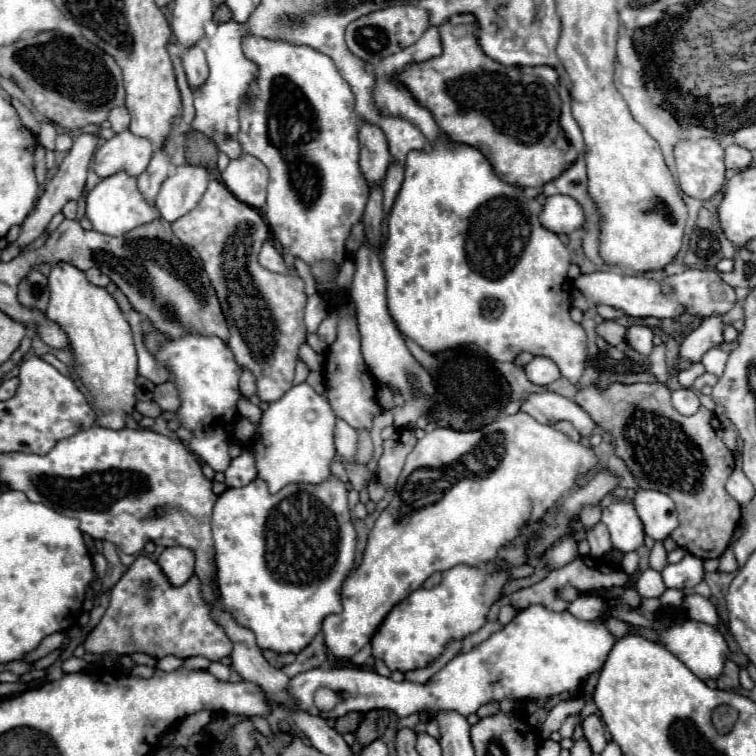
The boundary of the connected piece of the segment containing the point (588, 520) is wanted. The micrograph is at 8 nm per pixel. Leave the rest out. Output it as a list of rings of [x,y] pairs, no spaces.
[[[591,504],[591,506],[583,506],[579,512],[581,522],[585,524],[585,528],[597,524],[601,520],[601,504]]]

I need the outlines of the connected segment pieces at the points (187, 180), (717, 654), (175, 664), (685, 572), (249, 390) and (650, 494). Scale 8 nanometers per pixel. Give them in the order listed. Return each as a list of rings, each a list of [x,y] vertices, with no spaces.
[[[195,164],[177,166],[175,172],[161,184],[155,200],[161,218],[165,218],[167,222],[175,222],[177,218],[193,210],[201,196],[205,194],[209,180],[211,172],[203,166]]]
[[[685,620],[685,624],[681,626],[669,626],[665,632],[659,632],[663,646],[673,652],[695,676],[699,676],[701,680],[707,678],[717,678],[725,666],[725,660],[729,658],[729,648],[721,636],[721,632],[715,626],[703,624],[703,622],[695,622],[695,620]]]
[[[165,656],[165,658],[159,658],[157,660],[157,666],[155,668],[165,670],[165,672],[171,672],[171,670],[177,670],[181,664],[183,664],[181,658],[169,658],[169,656]]]
[[[687,554],[677,564],[667,564],[661,572],[665,586],[677,588],[677,590],[697,586],[703,580],[703,574],[705,574],[703,572],[703,560],[693,556],[693,554]]]
[[[247,374],[247,376],[241,376],[241,382],[239,382],[239,388],[241,388],[241,394],[245,398],[253,396],[257,392],[257,386],[255,386],[255,378],[253,374]]]
[[[639,488],[633,498],[635,510],[645,526],[645,534],[655,540],[665,540],[677,528],[677,512],[673,500],[657,490]]]

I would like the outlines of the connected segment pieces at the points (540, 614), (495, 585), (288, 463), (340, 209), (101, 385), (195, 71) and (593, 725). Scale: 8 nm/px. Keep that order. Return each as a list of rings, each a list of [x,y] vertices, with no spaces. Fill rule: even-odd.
[[[529,606],[495,632],[489,640],[479,644],[467,654],[457,654],[449,660],[427,684],[413,682],[395,682],[387,676],[377,674],[375,670],[365,670],[359,666],[345,668],[313,668],[309,672],[297,674],[289,682],[291,698],[299,708],[309,714],[319,714],[313,704],[313,694],[317,688],[325,686],[339,694],[339,704],[323,714],[325,718],[339,718],[347,712],[369,712],[375,708],[393,710],[397,716],[409,716],[413,712],[429,710],[457,710],[463,716],[475,714],[477,708],[491,700],[519,698],[519,700],[543,700],[557,696],[561,692],[575,694],[583,680],[601,670],[609,650],[615,644],[615,636],[605,628],[603,620],[583,622],[565,612],[545,610],[543,606]]]
[[[485,564],[481,568],[455,566],[445,570],[439,586],[433,586],[431,590],[415,590],[387,614],[371,640],[373,656],[383,660],[389,670],[407,672],[429,666],[449,640],[461,640],[485,624],[489,606],[499,600],[507,580],[509,576],[499,572],[495,564]]]
[[[309,384],[293,386],[283,398],[269,404],[251,446],[255,450],[257,476],[267,482],[271,494],[289,482],[317,484],[331,474],[329,464],[335,458],[333,422],[335,414],[327,398],[317,394]]]
[[[259,36],[243,38],[245,56],[257,64],[259,76],[251,82],[249,94],[241,102],[239,144],[247,154],[265,162],[271,180],[267,188],[265,216],[275,238],[307,264],[317,260],[333,260],[341,264],[345,258],[345,238],[353,224],[363,218],[369,198],[369,184],[359,168],[359,118],[353,110],[351,86],[343,80],[333,60],[309,46],[295,46],[285,40],[269,40]]]
[[[51,264],[47,280],[51,292],[47,318],[57,322],[69,336],[75,356],[75,374],[91,390],[97,406],[103,410],[103,416],[97,418],[97,424],[111,430],[121,430],[125,426],[125,414],[131,414],[137,404],[137,354],[131,326],[119,310],[115,298],[105,288],[91,284],[85,278],[85,272],[73,264]]]
[[[193,46],[193,48],[185,50],[185,54],[183,54],[183,68],[185,68],[185,74],[187,74],[189,86],[193,90],[199,90],[201,84],[209,76],[209,66],[207,66],[205,54],[203,54],[203,50],[199,46]]]
[[[589,714],[585,720],[583,720],[583,732],[585,732],[585,738],[589,740],[593,752],[601,752],[607,744],[607,738],[605,738],[605,726],[601,722],[601,718],[597,714]]]

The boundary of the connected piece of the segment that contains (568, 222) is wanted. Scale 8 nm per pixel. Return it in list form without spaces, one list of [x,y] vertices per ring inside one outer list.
[[[565,194],[549,196],[543,212],[541,212],[541,224],[555,234],[571,234],[573,230],[579,230],[585,224],[585,214],[581,204]]]

